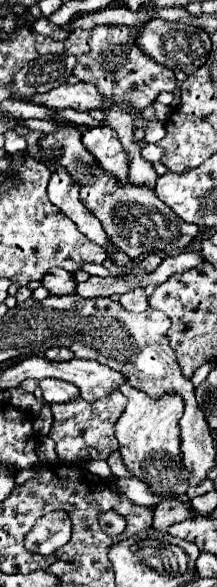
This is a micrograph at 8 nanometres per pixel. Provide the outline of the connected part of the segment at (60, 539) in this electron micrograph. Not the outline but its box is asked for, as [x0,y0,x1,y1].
[26,511,72,555]

